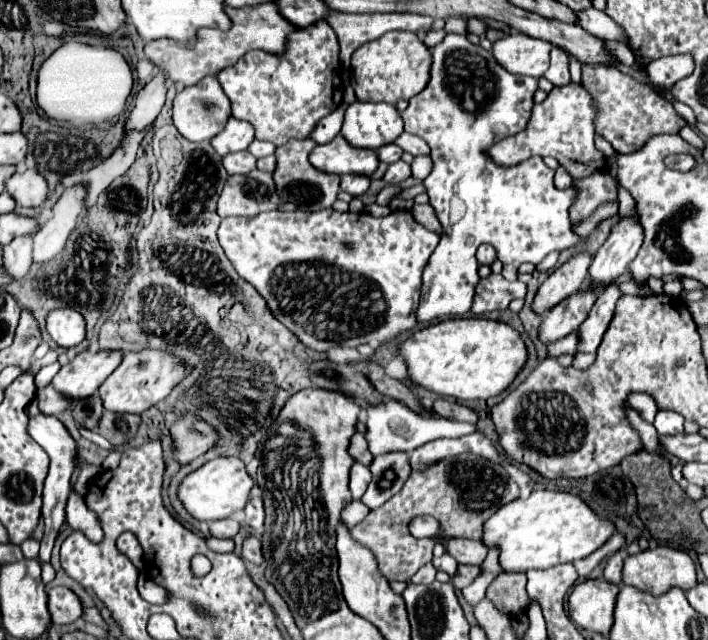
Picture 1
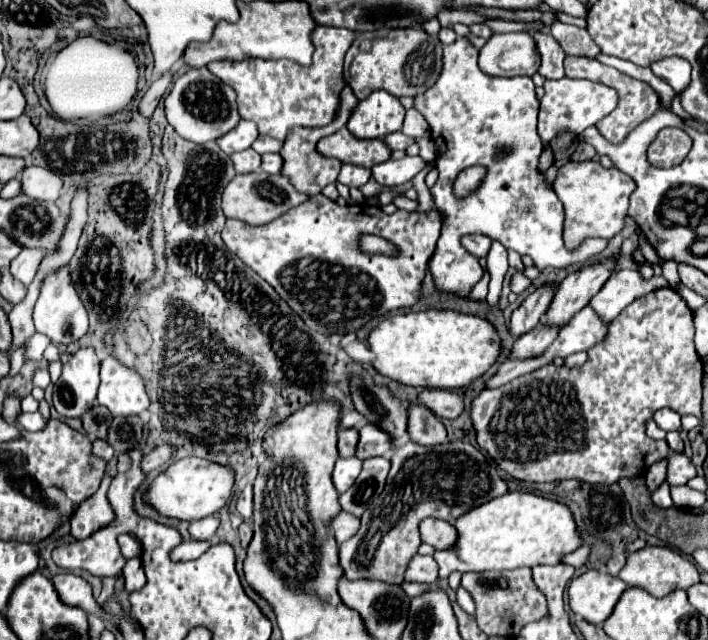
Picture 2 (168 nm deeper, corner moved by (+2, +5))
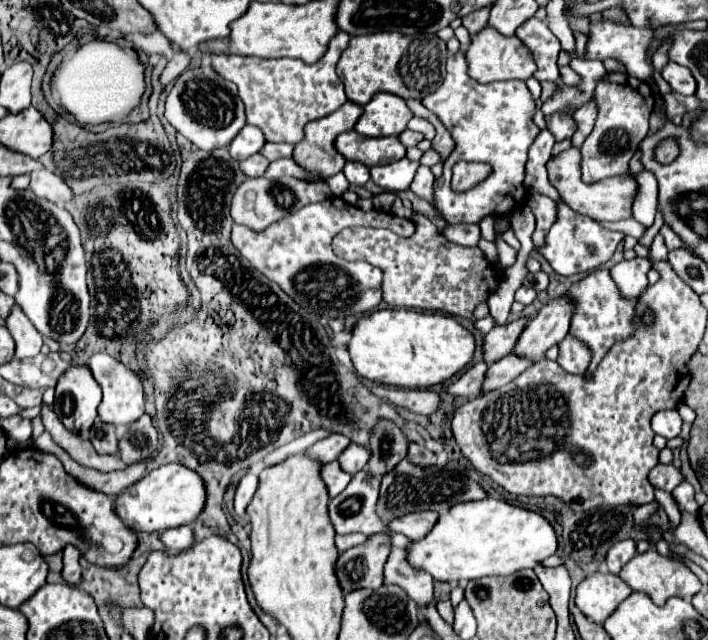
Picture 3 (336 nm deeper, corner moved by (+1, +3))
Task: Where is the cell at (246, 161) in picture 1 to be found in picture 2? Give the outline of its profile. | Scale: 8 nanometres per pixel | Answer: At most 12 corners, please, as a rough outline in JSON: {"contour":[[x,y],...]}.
{"contour":[[254,149],[234,153],[236,173],[252,173],[260,167]]}

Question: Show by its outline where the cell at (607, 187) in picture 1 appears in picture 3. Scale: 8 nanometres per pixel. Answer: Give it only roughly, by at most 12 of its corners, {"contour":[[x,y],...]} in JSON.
{"contour":[[571,147],[547,161],[551,185],[595,221],[631,217],[631,175],[581,181]]}

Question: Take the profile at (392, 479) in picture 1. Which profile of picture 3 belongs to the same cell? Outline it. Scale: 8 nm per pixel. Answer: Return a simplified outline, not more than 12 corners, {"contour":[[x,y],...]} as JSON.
{"contour":[[367,471],[329,501],[337,535],[395,535],[375,513],[379,481]]}

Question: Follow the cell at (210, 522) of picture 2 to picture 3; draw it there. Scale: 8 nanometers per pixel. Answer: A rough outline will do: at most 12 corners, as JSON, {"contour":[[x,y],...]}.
{"contour":[[191,525],[167,529],[159,541],[173,553],[191,547]]}

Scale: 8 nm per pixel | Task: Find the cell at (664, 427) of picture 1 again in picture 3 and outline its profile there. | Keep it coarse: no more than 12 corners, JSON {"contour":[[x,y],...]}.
{"contour":[[677,409],[653,415],[651,429],[673,439],[681,433],[683,419]]}

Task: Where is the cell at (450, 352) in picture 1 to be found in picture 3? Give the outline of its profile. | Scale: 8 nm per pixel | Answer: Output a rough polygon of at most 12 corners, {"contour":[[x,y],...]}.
{"contour":[[373,311],[353,325],[363,379],[433,387],[471,361],[453,317]]}

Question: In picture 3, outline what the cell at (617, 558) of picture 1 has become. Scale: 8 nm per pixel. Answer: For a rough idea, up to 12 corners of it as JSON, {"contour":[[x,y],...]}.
{"contour":[[623,539],[605,557],[613,575],[621,571],[635,553],[635,541]]}

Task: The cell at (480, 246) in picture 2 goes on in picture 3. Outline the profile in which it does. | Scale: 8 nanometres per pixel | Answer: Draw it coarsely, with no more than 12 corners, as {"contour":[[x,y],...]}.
{"contour":[[447,225],[449,241],[477,245],[481,237],[477,225]]}

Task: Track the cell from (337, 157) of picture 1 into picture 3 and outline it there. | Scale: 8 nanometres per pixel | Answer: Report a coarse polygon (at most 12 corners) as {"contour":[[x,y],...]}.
{"contour":[[341,133],[337,151],[367,167],[405,157],[399,137]]}

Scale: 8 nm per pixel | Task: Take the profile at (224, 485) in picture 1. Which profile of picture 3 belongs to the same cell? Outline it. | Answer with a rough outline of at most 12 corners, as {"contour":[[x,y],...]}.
{"contour":[[157,467],[117,495],[131,531],[189,525],[205,505],[203,479]]}

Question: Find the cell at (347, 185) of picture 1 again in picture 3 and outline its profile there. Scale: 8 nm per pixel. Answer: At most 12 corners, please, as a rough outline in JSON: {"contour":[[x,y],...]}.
{"contour":[[347,161],[343,173],[351,185],[369,181],[369,167]]}

